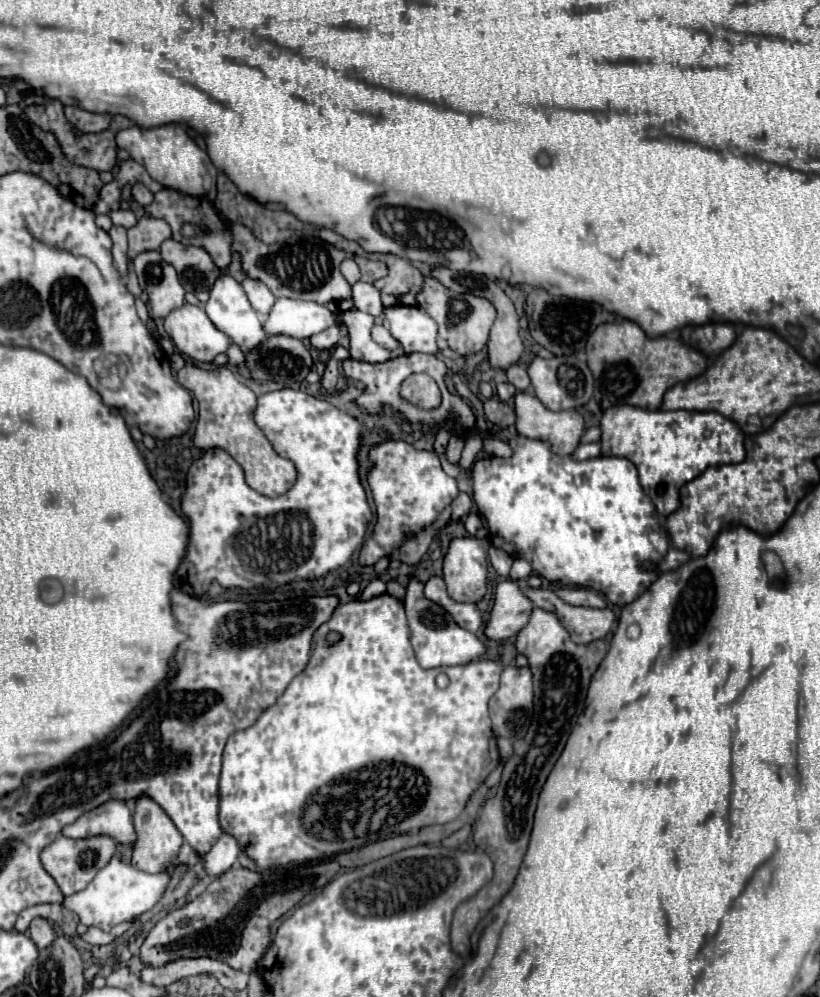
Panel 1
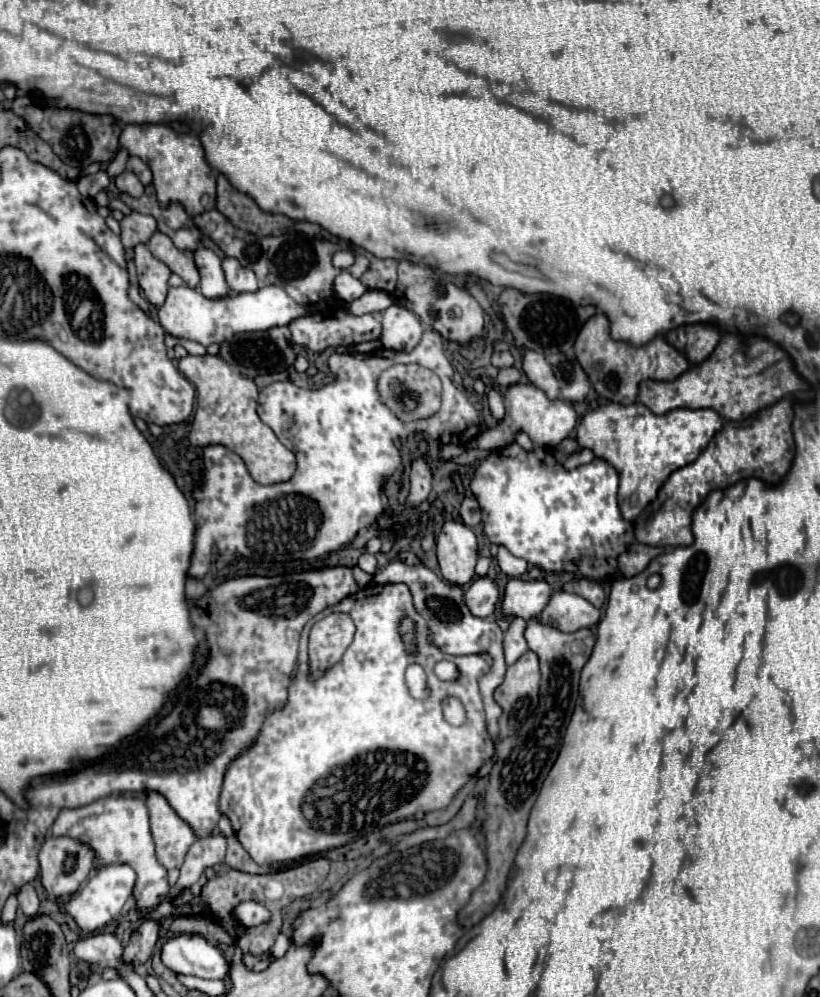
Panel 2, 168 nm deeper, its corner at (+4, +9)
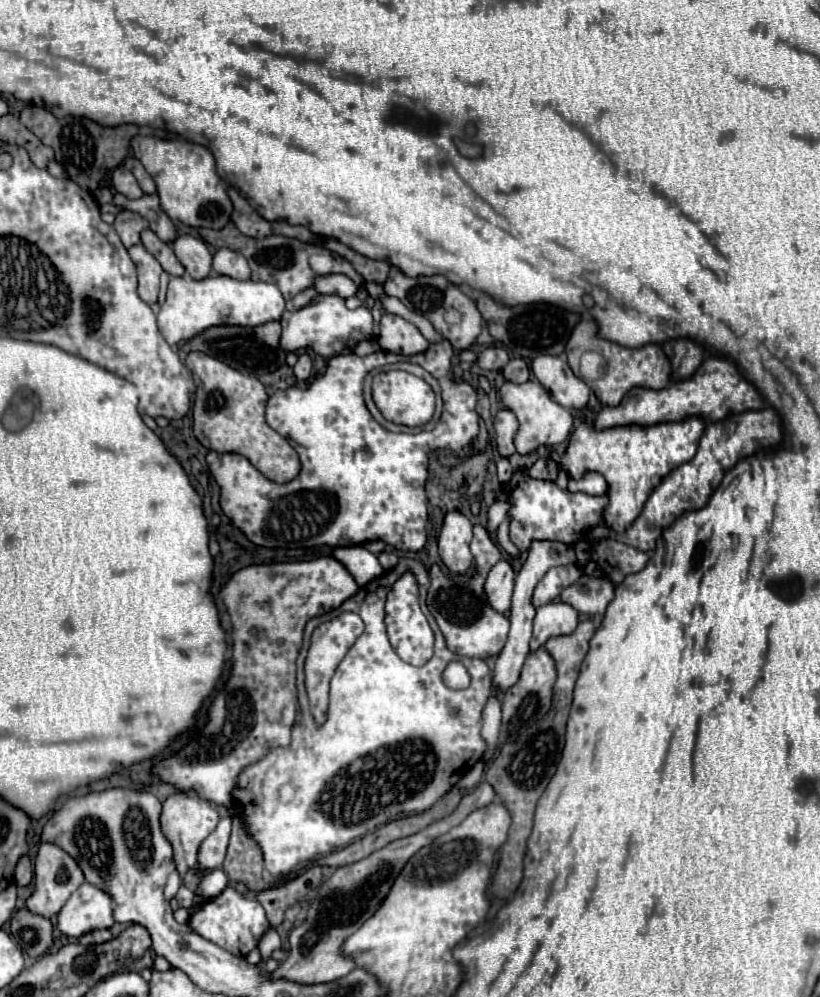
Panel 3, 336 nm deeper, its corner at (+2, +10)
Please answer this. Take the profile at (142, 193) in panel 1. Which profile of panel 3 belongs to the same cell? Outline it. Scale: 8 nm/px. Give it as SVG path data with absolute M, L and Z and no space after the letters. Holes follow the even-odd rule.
M124 166L114 168L114 172L112 172L112 184L114 184L114 188L120 194L124 194L128 198L140 198L144 194L142 188L138 186L134 174L128 168L124 168Z

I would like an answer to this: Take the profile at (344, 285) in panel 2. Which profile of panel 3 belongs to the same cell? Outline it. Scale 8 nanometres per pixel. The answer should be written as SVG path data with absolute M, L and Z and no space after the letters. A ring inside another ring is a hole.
M344 274L320 276L316 280L314 288L318 290L318 294L334 294L340 298L350 298L350 296L356 296L356 292L358 292L358 286L354 284L354 280L350 280Z

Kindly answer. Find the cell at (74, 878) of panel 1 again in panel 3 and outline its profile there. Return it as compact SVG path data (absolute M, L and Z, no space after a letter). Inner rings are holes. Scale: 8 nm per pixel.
M42 842L38 848L36 864L34 864L34 886L36 888L32 896L28 898L28 910L34 914L52 918L68 902L72 892L78 890L78 886L82 884L84 884L84 874L80 866L74 862L74 858L70 858L70 854L66 854L60 846L54 846L52 842Z

